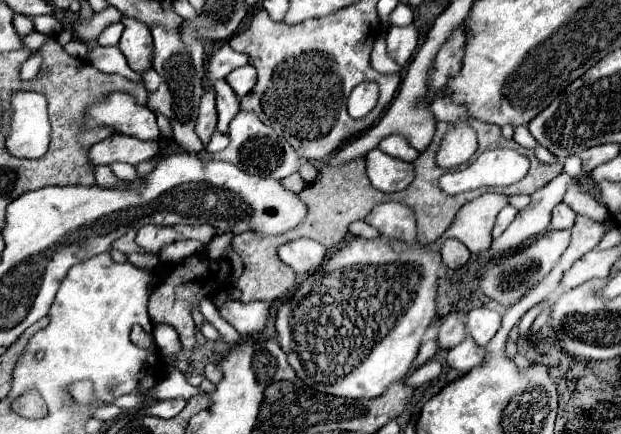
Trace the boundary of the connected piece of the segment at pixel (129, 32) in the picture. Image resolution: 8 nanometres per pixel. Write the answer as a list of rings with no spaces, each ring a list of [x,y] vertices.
[[[123,18],[121,20],[125,30],[119,40],[119,50],[127,58],[127,64],[131,70],[143,74],[153,68],[153,40],[147,24],[135,20],[135,18]]]

